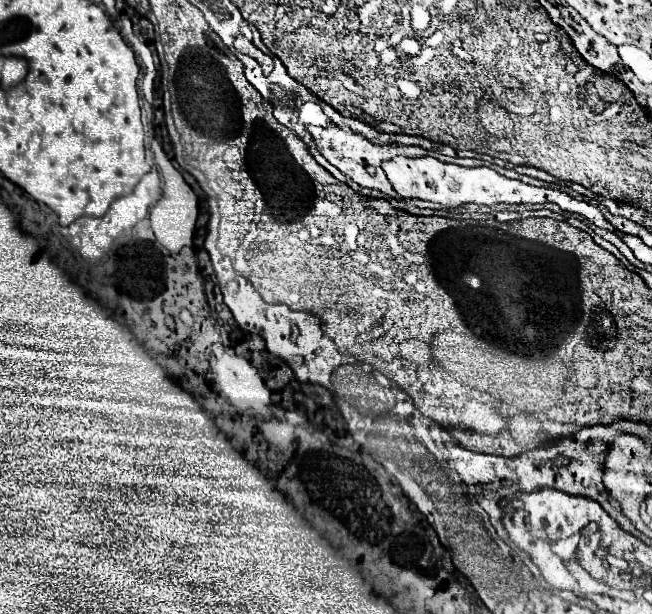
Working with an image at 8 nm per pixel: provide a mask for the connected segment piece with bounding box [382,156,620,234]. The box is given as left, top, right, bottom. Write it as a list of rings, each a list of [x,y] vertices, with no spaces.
[[[398,156],[394,160],[388,160],[382,164],[388,180],[392,182],[394,190],[402,196],[402,198],[418,198],[418,200],[430,200],[440,204],[442,208],[458,208],[464,204],[480,204],[480,206],[494,206],[494,204],[558,204],[560,210],[566,212],[574,212],[574,214],[582,214],[588,222],[592,222],[598,228],[610,230],[614,234],[620,234],[604,216],[602,212],[586,202],[574,200],[572,196],[560,192],[560,190],[552,190],[552,188],[538,188],[538,186],[530,186],[518,180],[510,180],[500,176],[496,170],[492,168],[462,168],[456,164],[444,164],[432,156],[424,156],[424,158],[406,158],[406,156]]]

